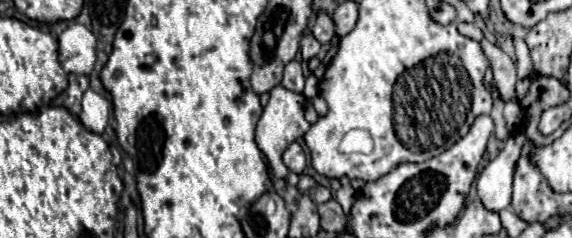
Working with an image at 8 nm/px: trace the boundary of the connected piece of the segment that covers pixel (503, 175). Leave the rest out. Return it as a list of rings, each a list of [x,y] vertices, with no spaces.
[[[516,129],[504,149],[500,151],[500,155],[496,159],[492,159],[480,179],[476,181],[476,187],[478,187],[478,197],[484,201],[486,209],[492,209],[492,211],[502,211],[510,205],[510,199],[512,199],[512,175],[514,175],[514,165],[520,157],[520,151],[522,151],[522,145],[524,145],[524,131],[522,129]]]

